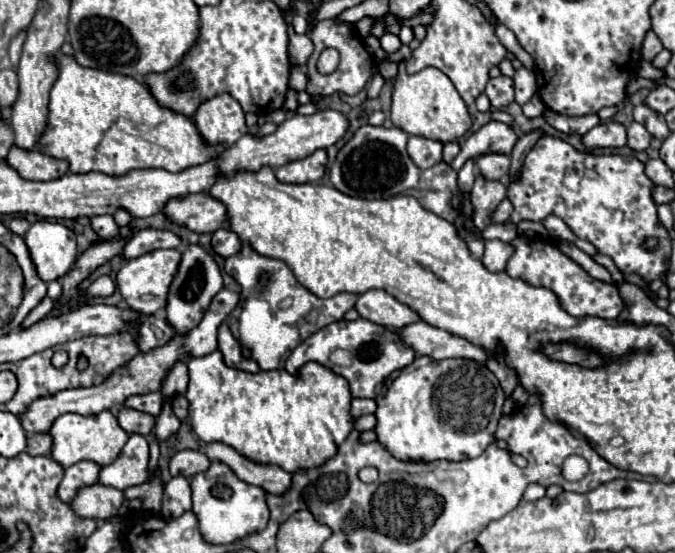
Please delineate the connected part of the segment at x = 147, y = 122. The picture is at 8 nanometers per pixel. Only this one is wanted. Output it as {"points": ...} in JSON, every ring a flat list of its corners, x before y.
{"points":[[64,53,56,55,56,65,60,73,50,91,48,125,44,135,40,137,40,147,50,157,66,159,70,163,72,173,104,171,106,175,124,175,124,171,134,171,140,167,180,173,188,167,198,167,202,163,216,159,216,145,206,143,200,137,192,119,158,105,148,87,144,87,140,81,126,75,82,67,76,63,72,55]]}

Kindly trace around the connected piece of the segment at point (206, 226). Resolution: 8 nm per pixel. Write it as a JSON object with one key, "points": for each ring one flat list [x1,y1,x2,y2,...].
{"points":[[206,193,186,195,184,199,172,199,162,211,172,223,186,227,194,233,212,233,226,223,226,209,220,201]]}

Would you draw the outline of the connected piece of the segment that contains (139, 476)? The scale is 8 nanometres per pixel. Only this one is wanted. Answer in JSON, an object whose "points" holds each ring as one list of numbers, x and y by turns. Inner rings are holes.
{"points":[[130,435,122,447,118,459,100,469,100,483,116,489,126,489,130,485,140,485,146,481,148,467,148,441,144,435]]}

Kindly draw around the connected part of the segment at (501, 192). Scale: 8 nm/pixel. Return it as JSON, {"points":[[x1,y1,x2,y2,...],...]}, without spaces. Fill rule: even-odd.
{"points":[[476,177,476,183,470,191,472,203,472,223,478,231,484,231,486,225,492,223,492,213,498,203,506,197,506,187,500,181,486,181,484,177]]}

